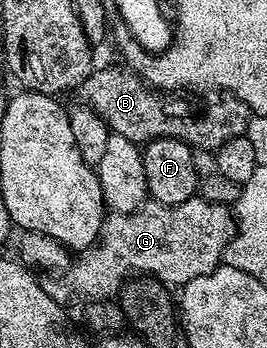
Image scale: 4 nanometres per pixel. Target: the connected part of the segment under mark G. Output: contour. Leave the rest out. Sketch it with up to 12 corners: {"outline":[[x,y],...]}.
{"outline":[[201,196],[107,213],[95,244],[45,275],[63,308],[135,275],[182,286],[235,232]]}

